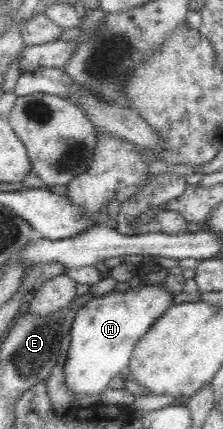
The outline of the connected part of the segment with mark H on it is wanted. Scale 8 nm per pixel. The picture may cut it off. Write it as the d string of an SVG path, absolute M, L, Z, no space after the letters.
M145 284L140 288L135 285L126 292L92 297L80 307L71 321L69 349L62 364L64 386L68 393L75 398L100 395L113 377L125 372L135 343L165 313L171 297L157 284Z

